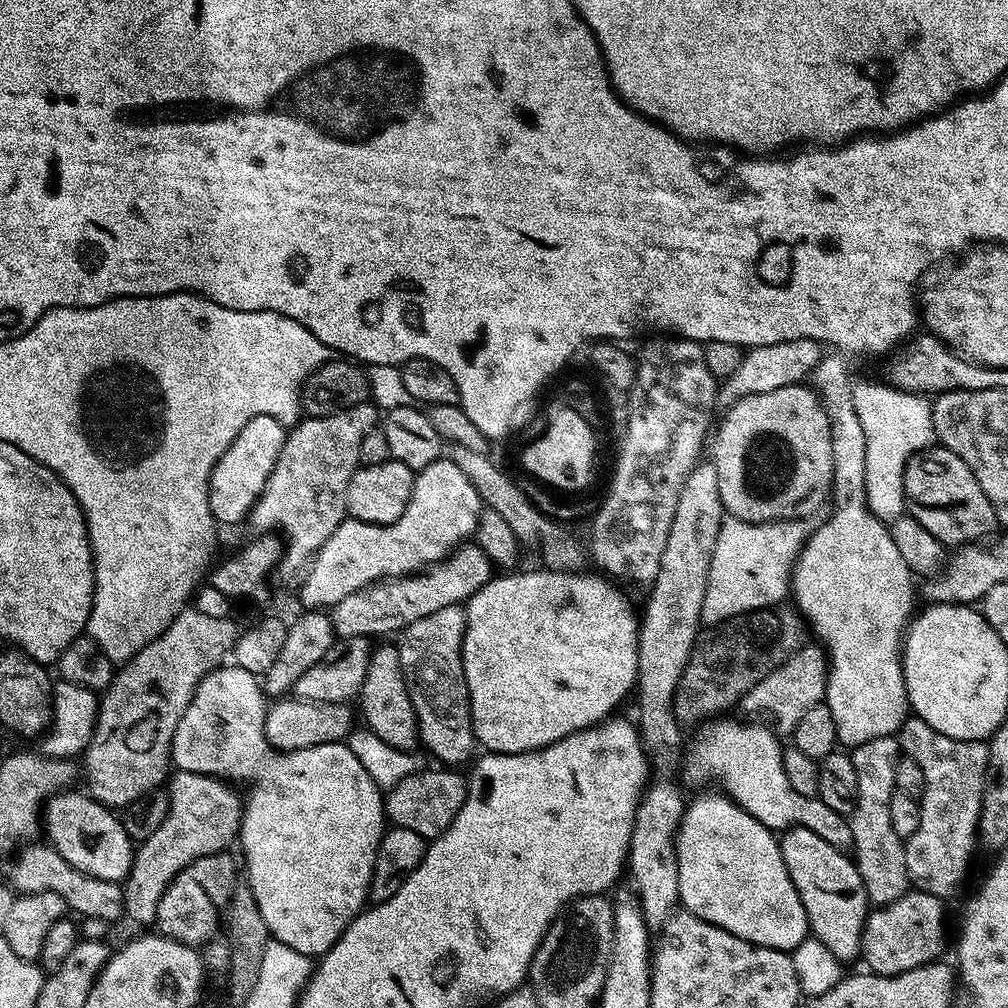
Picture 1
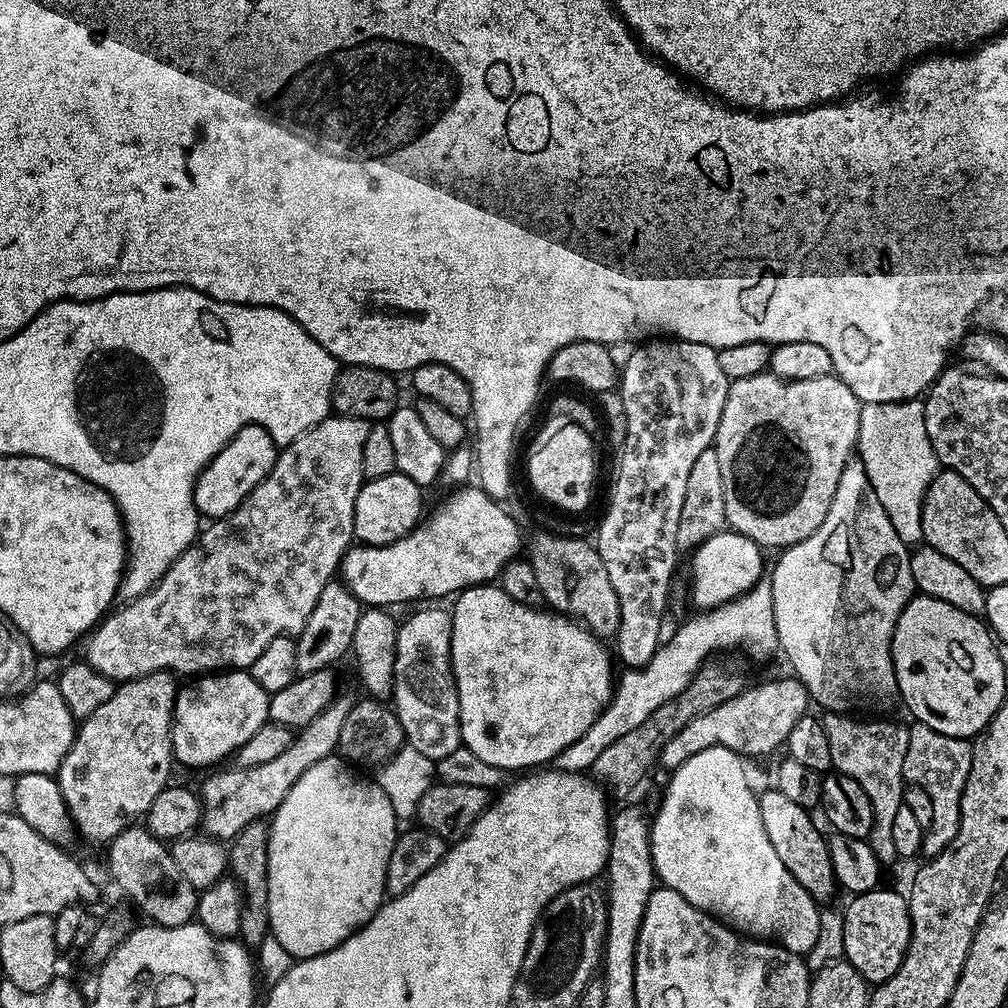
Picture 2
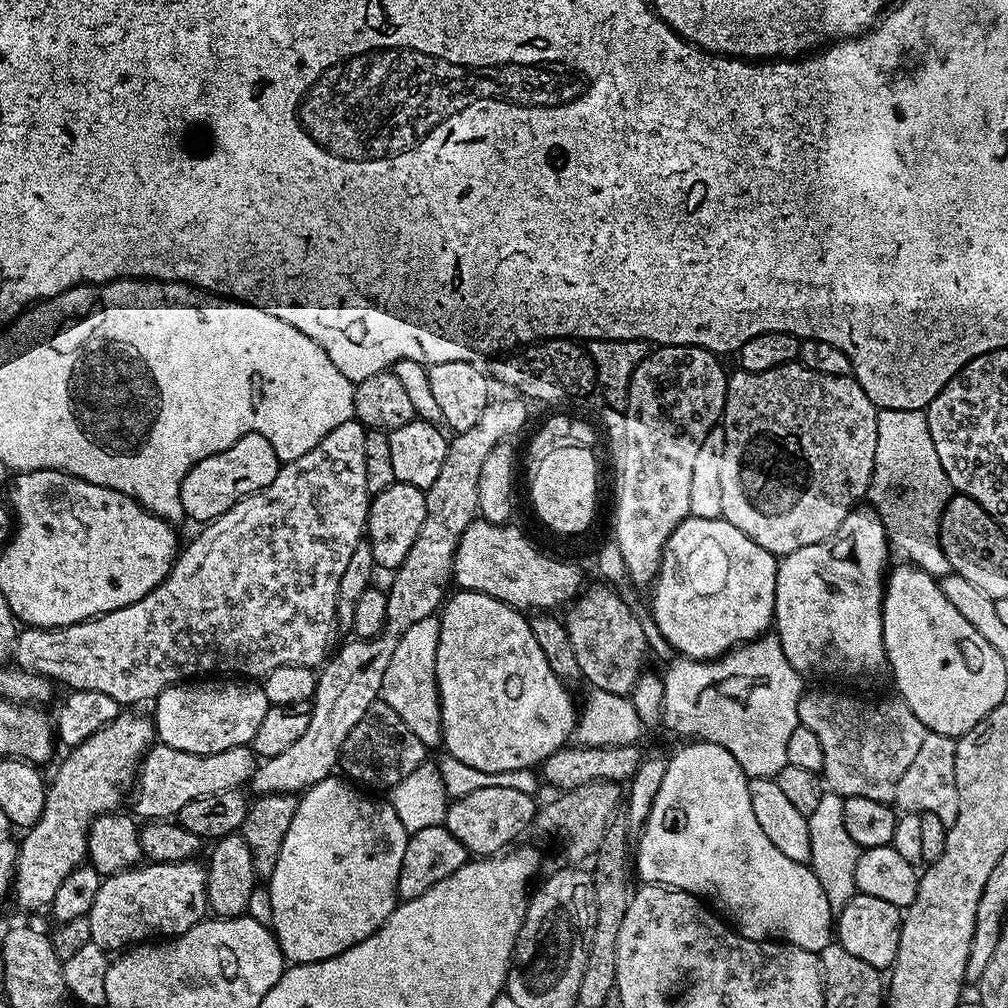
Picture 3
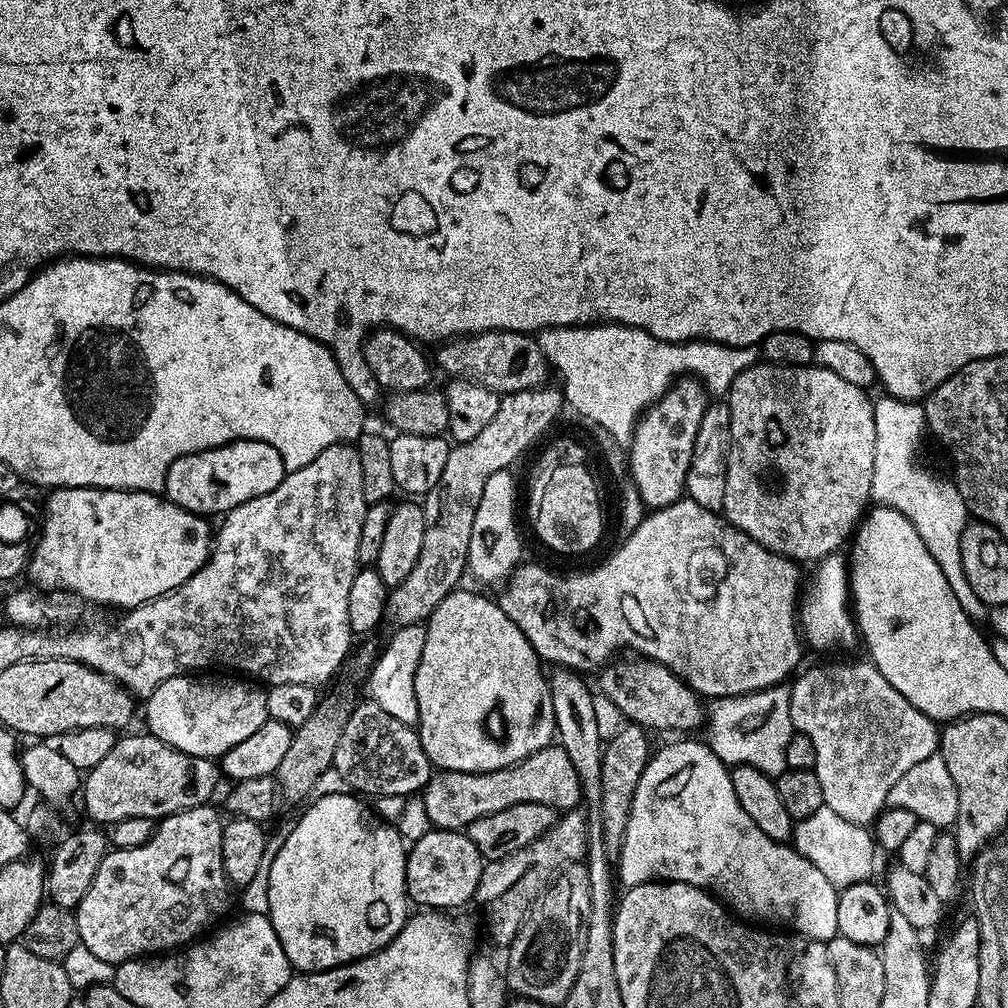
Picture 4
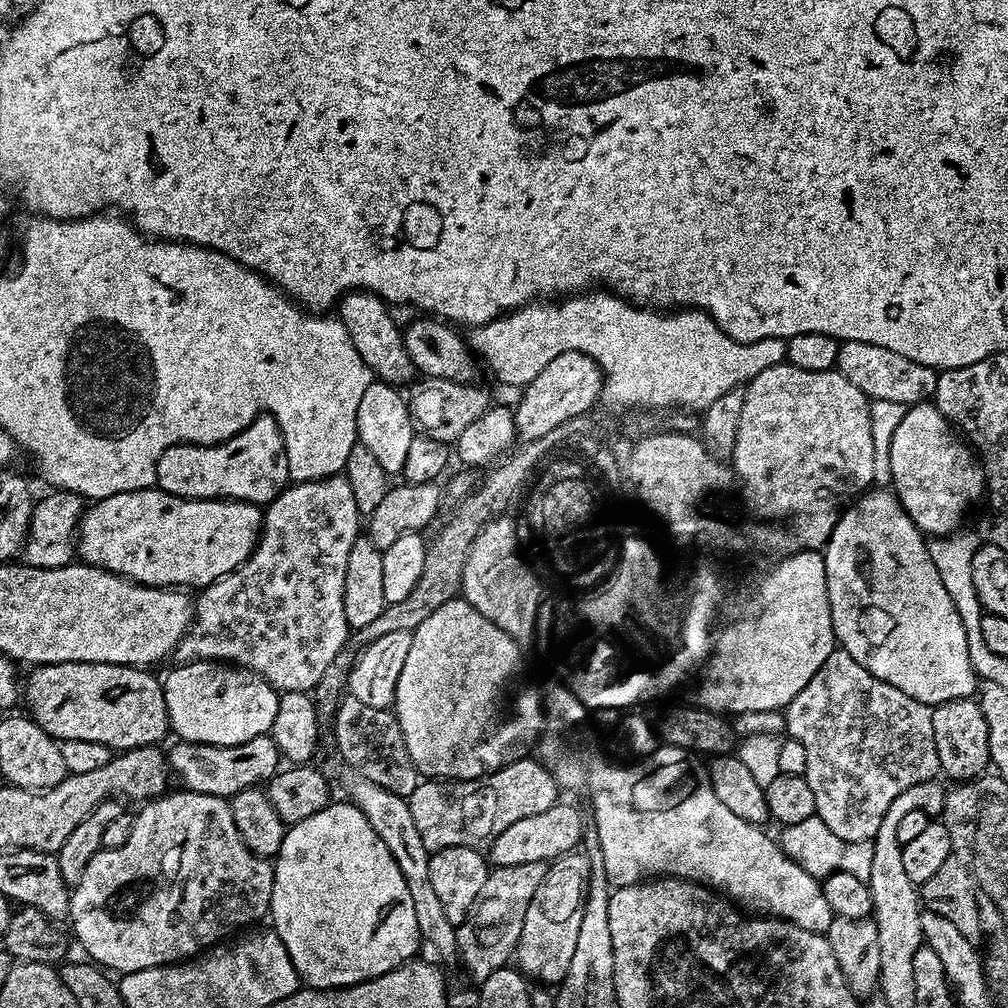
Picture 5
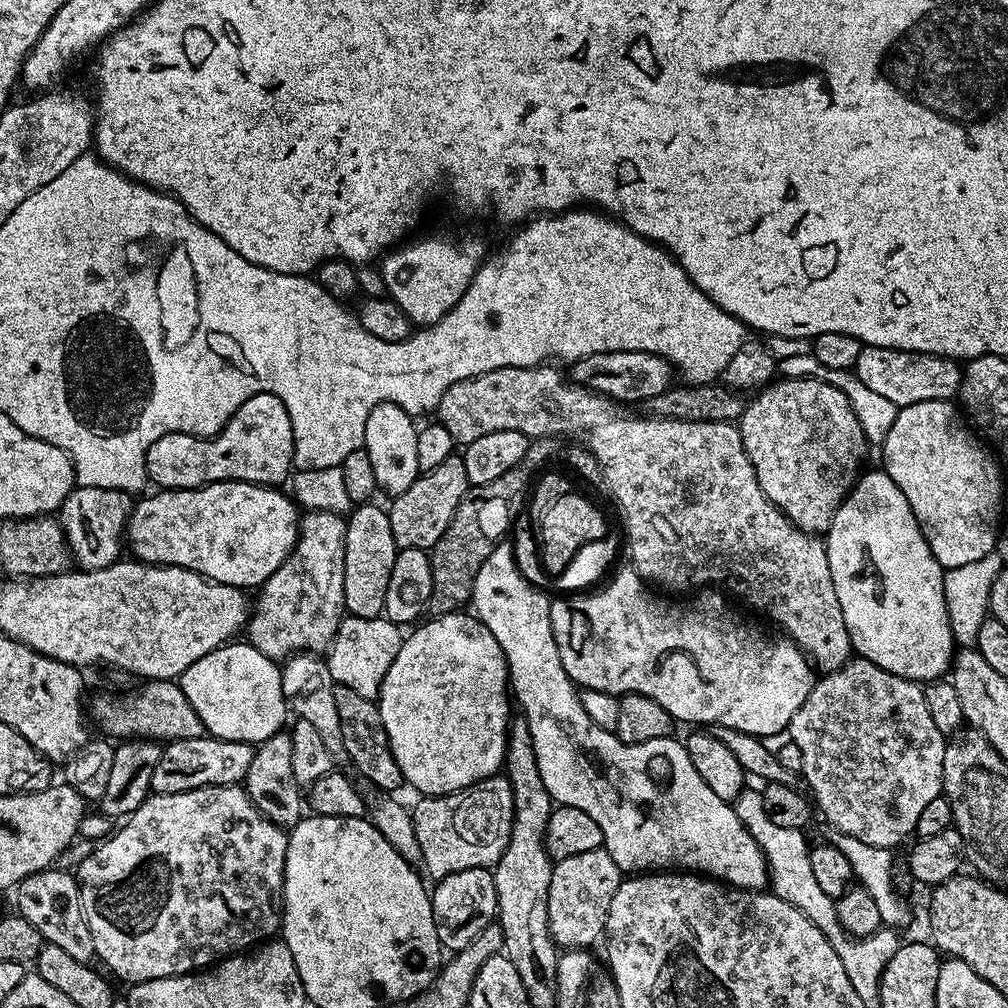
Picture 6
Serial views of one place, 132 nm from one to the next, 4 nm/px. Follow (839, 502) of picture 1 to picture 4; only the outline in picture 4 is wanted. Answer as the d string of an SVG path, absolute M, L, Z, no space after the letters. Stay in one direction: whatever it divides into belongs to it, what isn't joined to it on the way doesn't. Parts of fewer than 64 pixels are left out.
M840 554L824 556L815 561L812 581L807 581L798 608L798 628L802 640L816 652L836 652L839 648L852 648L858 644L858 629L850 607L848 560Z

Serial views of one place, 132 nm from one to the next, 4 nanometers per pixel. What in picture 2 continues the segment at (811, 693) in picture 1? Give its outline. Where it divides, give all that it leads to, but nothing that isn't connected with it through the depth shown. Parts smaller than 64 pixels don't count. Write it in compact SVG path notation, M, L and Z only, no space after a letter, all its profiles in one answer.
M795 679L768 680L765 684L745 687L730 702L722 702L722 706L714 706L714 710L706 710L706 714L698 714L666 746L662 746L658 757L659 767L664 767L668 774L675 772L682 762L694 758L707 748L729 748L742 758L748 756L768 756L787 745L790 730L794 730L798 718L809 715L810 697L807 692L798 690Z

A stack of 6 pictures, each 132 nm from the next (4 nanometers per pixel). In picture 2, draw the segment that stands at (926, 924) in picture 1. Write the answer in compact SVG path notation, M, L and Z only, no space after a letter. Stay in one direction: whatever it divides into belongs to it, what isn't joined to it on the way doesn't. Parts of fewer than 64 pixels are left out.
M878 886L873 892L862 892L851 897L844 913L844 959L862 974L869 985L886 982L902 966L904 955L908 953L908 943L912 938L912 918L908 913L908 901L905 893L891 892L885 886Z

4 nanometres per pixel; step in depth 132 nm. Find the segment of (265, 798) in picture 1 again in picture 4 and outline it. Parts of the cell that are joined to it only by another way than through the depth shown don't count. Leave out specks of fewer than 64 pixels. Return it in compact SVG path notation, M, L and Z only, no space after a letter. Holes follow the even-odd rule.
M189 674L162 682L146 697L145 704L148 705L145 708L143 705L142 716L144 712L147 731L162 742L186 754L216 758L232 749L238 740L248 736L248 720L263 722L269 719L264 701L266 692L263 687L240 678L224 680L221 684L200 679L204 678ZM344 792L317 795L266 868L267 911L274 934L278 934L278 942L297 973L325 972L382 950L400 933L410 915L404 885L406 840L396 826L383 824L359 795Z

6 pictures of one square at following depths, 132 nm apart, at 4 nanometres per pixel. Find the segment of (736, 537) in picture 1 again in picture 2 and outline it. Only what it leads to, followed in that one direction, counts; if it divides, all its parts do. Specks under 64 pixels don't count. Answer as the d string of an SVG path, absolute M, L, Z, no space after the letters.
M761 582L755 584L744 595L738 596L734 600L727 600L724 604L719 604L717 608L696 615L700 616L690 617L669 640L667 637L661 643L654 654L654 658L650 660L645 668L630 668L621 671L621 676L619 673L614 684L612 698L604 711L600 713L600 717L592 723L590 730L586 730L586 734L582 734L582 738L578 738L578 742L566 746L566 750L562 750L556 756L554 764L559 771L587 773L591 769L593 762L598 758L598 754L602 754L602 750L606 750L606 746L610 746L618 738L622 738L622 734L630 734L630 730L634 730L634 726L640 726L642 722L646 722L646 718L650 718L650 714L654 714L654 710L658 710L662 705L675 700L678 694L682 694L682 690L686 690L686 686L692 681L700 665L705 663L713 654L732 650L728 648L736 648L741 644L744 647L745 654L753 656L756 660L768 660L772 655L777 655L778 634L774 626L771 583Z

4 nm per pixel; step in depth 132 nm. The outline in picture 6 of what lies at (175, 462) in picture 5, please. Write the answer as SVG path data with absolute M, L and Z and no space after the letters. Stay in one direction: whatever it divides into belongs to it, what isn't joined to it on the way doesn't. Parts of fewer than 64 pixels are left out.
M255 392L215 436L191 436L171 432L146 450L148 479L160 490L201 488L216 480L237 480L265 486L280 486L289 479L294 465L294 430L286 406L274 394Z

